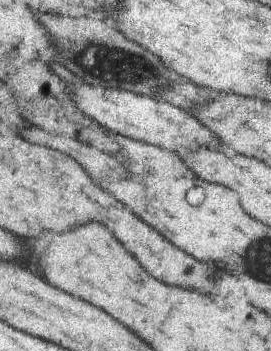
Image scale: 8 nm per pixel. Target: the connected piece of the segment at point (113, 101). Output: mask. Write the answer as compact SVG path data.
M90 83L74 85L72 88L74 100L86 116L125 137L159 146L182 157L200 148L222 149L223 141L216 132L212 132L212 128L208 128L192 113L170 102L118 88L100 88Z

